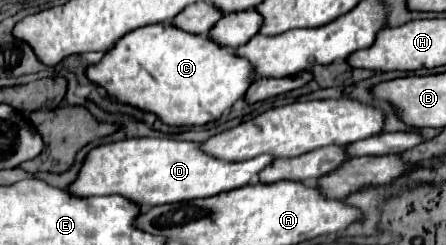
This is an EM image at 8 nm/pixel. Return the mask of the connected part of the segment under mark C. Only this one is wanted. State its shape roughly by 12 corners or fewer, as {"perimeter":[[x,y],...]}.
{"perimeter":[[170,24],[118,38],[86,76],[168,126],[218,120],[252,66]]}

